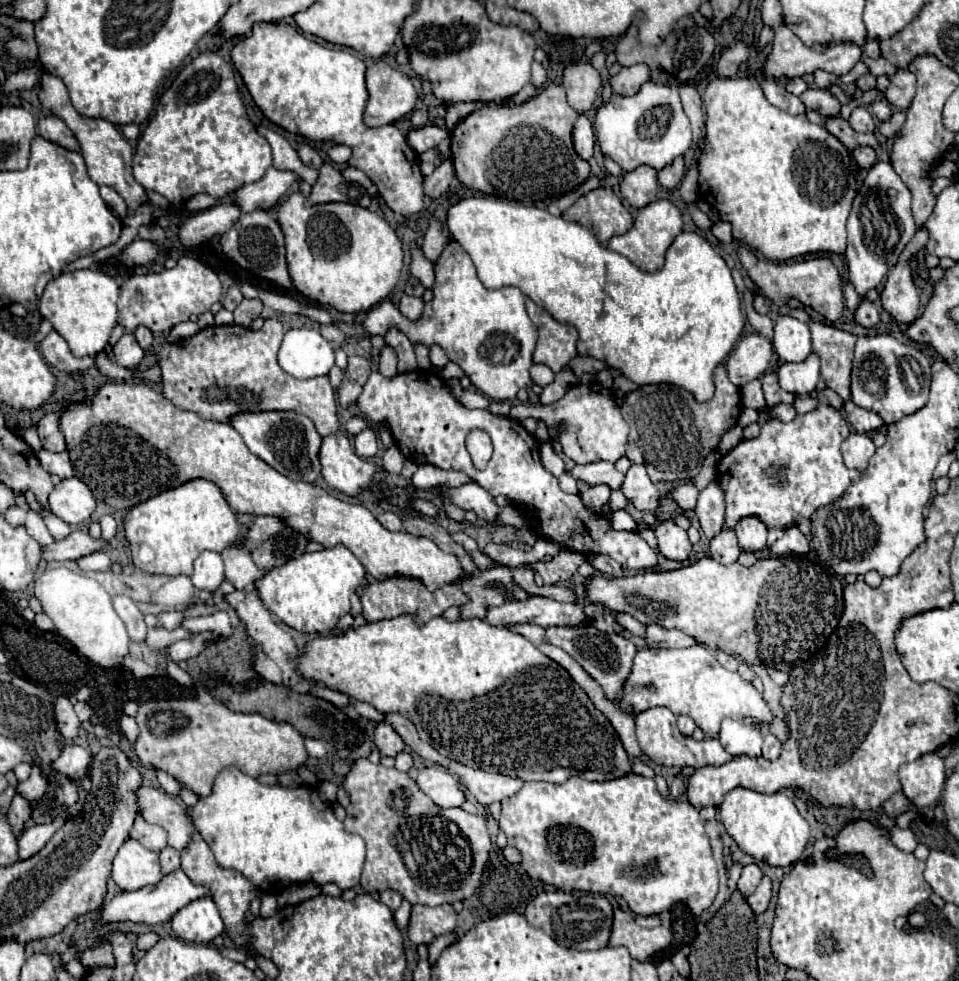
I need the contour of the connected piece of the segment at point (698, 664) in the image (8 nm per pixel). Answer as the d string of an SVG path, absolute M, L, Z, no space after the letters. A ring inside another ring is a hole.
M702 644L684 650L638 650L632 672L624 686L624 696L618 706L628 714L642 712L652 706L666 706L674 714L690 716L696 726L702 728L710 738L718 734L720 722L724 718L752 718L760 728L774 720L772 710L768 708L762 694L752 686L752 682L744 680L738 672L726 670L722 664L718 664L714 654Z

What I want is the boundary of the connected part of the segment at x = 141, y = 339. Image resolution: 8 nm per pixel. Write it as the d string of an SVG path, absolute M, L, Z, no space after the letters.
M140 326L140 328L134 332L134 336L136 336L138 344L140 344L144 350L148 350L148 348L154 344L154 334L152 334L146 326Z

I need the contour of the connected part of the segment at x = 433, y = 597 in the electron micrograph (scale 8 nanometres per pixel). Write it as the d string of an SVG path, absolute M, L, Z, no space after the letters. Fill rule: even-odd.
M388 578L384 582L372 580L362 590L362 616L366 622L378 622L378 620L390 620L394 616L410 614L414 616L416 624L426 624L426 620L432 620L434 616L440 616L450 606L462 606L468 602L468 596L460 590L460 584L446 584L444 588L436 592L428 592L424 584L410 580L410 578Z

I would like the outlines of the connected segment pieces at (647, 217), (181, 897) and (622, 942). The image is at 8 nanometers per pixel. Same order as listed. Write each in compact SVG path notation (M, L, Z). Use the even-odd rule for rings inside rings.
M656 200L648 206L640 208L634 220L634 226L620 236L612 236L608 242L608 248L626 256L634 266L638 266L644 272L656 272L664 266L664 254L672 240L682 232L682 214L670 200Z
M180 868L180 870L166 874L158 884L150 884L146 888L140 888L134 892L122 892L120 896L116 896L110 904L106 904L102 908L102 920L106 920L106 922L132 920L132 922L160 924L160 922L170 920L180 908L184 908L186 904L190 904L192 900L198 900L202 896L210 896L210 890L204 884L192 882Z
M614 910L614 926L610 936L610 946L624 946L628 948L630 956L644 962L654 952L668 948L672 942L672 930L658 926L658 928L642 928L634 922L632 912Z

